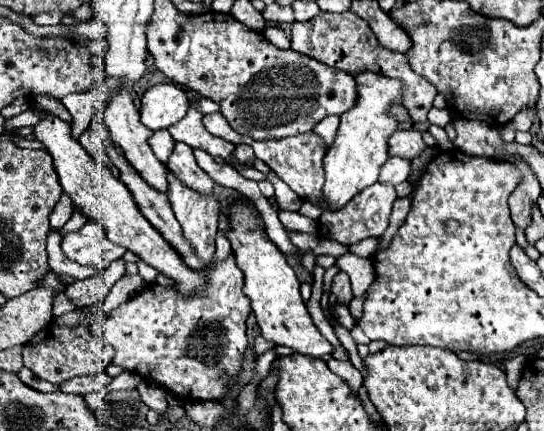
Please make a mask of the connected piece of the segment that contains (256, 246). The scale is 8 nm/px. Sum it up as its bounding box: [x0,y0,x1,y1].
[227,200,333,358]

